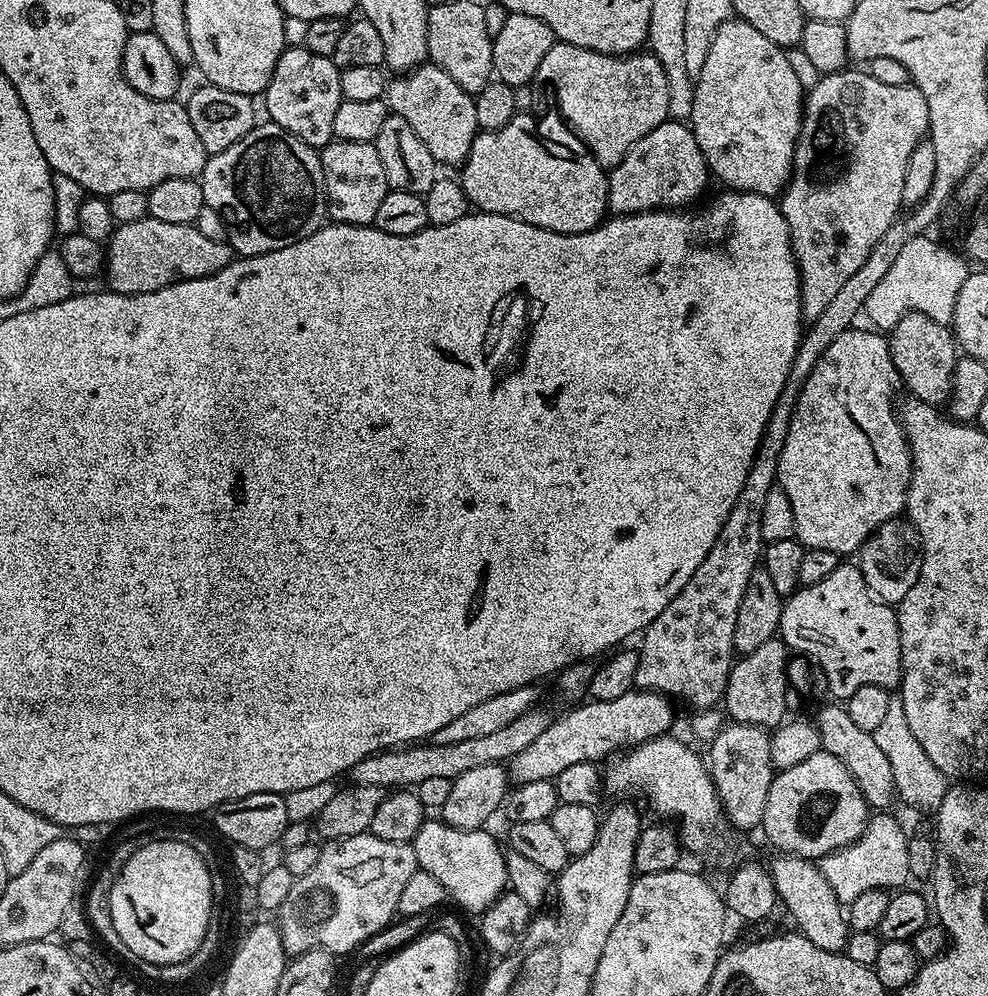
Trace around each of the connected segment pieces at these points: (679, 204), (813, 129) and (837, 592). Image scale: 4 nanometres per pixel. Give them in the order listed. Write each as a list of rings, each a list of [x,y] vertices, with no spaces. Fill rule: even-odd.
[[[667,119],[662,126],[650,130],[646,138],[638,138],[638,142],[626,150],[626,158],[608,172],[608,211],[612,216],[629,216],[657,210],[684,210],[697,203],[695,200],[703,194],[708,178],[708,161],[703,157],[702,150],[698,150],[691,127],[679,120]]]
[[[841,70],[821,75],[817,85],[806,92],[804,121],[793,154],[792,175],[784,185],[778,200],[780,213],[786,218],[786,226],[792,239],[792,252],[796,255],[796,265],[800,268],[800,314],[808,322],[816,320],[818,314],[826,310],[826,305],[834,299],[834,294],[838,294],[838,289],[848,279],[854,278],[854,273],[861,268],[862,262],[870,258],[870,250],[878,246],[878,238],[882,238],[882,234],[886,234],[886,230],[890,230],[890,226],[896,223],[902,212],[902,182],[906,179],[906,162],[910,162],[910,154],[914,154],[916,147],[928,136],[928,103],[919,88],[911,83],[902,86],[885,86],[867,70],[848,71]]]
[[[852,562],[841,563],[839,568],[834,570],[834,574],[829,574],[827,578],[822,578],[822,582],[814,582],[807,586],[801,586],[792,593],[791,596],[784,600],[784,609],[782,610],[782,618],[780,619],[779,639],[788,645],[793,653],[811,658],[824,672],[824,677],[828,683],[827,691],[833,692],[835,699],[840,702],[847,701],[850,694],[854,694],[854,690],[858,690],[858,686],[882,686],[889,690],[895,689],[899,685],[902,675],[902,658],[900,657],[900,631],[898,630],[898,622],[896,621],[896,610],[891,604],[885,604],[883,600],[876,599],[872,592],[866,586],[866,582],[862,578],[859,567]]]

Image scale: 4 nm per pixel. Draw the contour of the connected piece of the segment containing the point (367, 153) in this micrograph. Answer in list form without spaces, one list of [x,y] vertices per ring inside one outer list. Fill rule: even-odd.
[[[333,139],[331,144],[319,149],[319,154],[324,171],[327,215],[337,224],[371,225],[378,214],[378,205],[390,191],[386,182],[386,170],[382,170],[382,158],[378,158],[375,143]]]

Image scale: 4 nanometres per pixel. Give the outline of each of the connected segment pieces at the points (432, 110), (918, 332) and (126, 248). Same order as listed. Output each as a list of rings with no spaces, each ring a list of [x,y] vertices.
[[[425,62],[411,72],[397,75],[386,84],[386,103],[395,115],[406,118],[406,123],[422,138],[426,150],[434,154],[437,165],[463,165],[470,154],[470,146],[478,131],[478,114],[473,93],[462,90],[446,70]]]
[[[907,312],[891,328],[888,349],[896,373],[900,375],[900,384],[908,387],[915,399],[933,406],[943,405],[949,399],[952,375],[956,373],[958,345],[953,333],[945,325],[934,322],[934,318],[926,318],[926,314]]]
[[[149,216],[142,222],[119,225],[106,241],[106,259],[102,269],[108,275],[107,287],[113,292],[133,296],[139,292],[162,290],[180,280],[206,278],[234,259],[232,245],[227,239],[206,238],[195,224],[158,222]]]

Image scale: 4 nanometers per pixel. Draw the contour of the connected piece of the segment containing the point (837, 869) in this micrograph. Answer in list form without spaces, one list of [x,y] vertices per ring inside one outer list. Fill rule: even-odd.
[[[880,810],[869,815],[868,826],[863,834],[854,843],[820,857],[818,867],[822,878],[830,882],[830,890],[839,898],[841,905],[847,906],[858,898],[865,890],[883,888],[885,890],[900,890],[910,880],[910,857],[908,855],[909,833],[904,833],[904,828],[888,816],[887,811]]]

